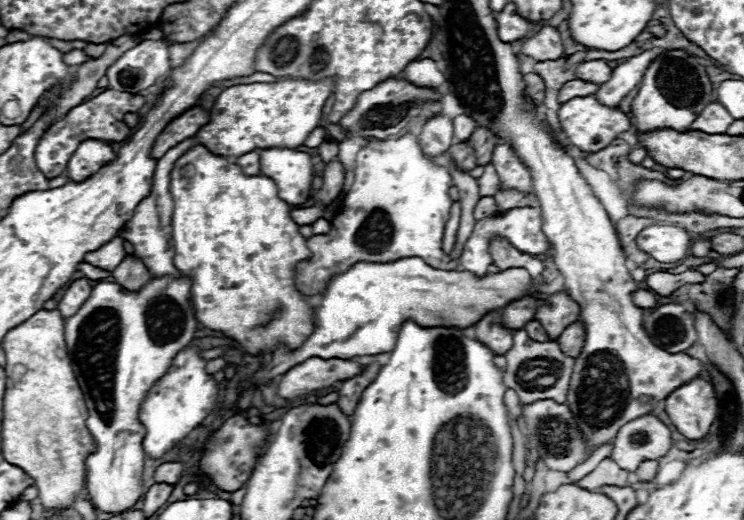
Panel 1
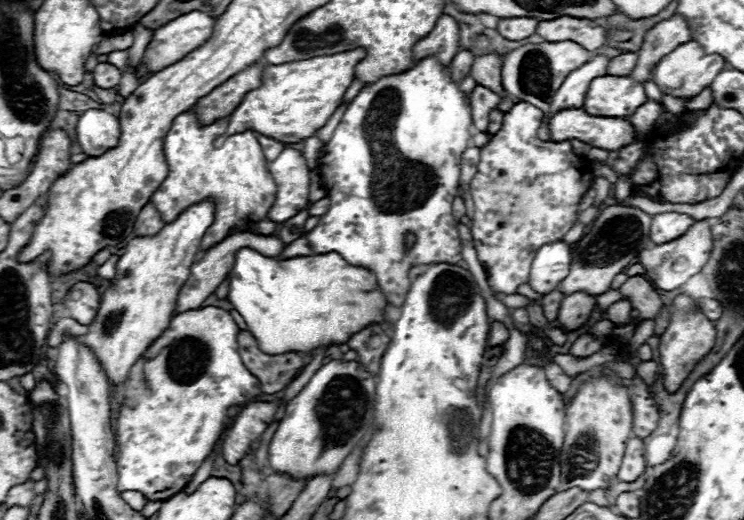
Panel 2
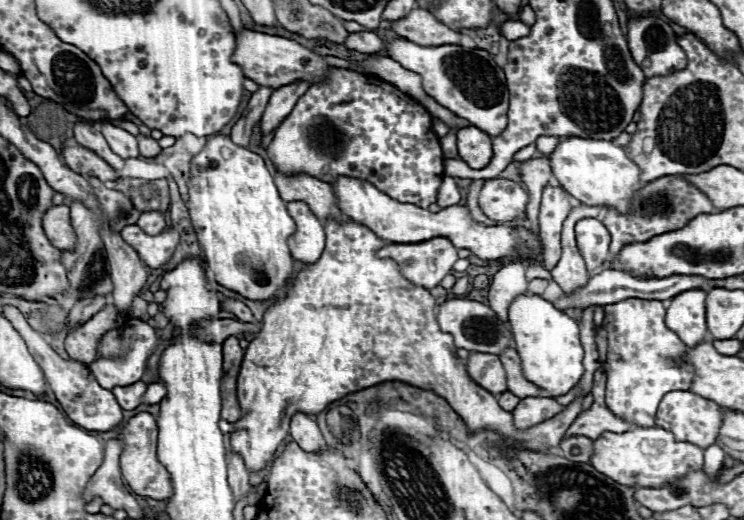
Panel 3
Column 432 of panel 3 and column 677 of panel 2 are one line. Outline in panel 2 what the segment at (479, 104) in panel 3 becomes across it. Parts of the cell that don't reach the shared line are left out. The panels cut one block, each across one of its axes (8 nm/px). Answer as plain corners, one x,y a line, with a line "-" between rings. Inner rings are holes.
690,40
686,44
680,44
678,48
674,48
670,54
666,54
656,64
652,76
654,76
656,86
664,94
688,100
688,98
694,98
696,94
700,94
704,88
708,88
712,84
712,80
716,78
716,72
720,72
724,68
724,64
726,62
724,62
722,56
718,56
718,54
704,54
702,46
698,42
694,42
694,40

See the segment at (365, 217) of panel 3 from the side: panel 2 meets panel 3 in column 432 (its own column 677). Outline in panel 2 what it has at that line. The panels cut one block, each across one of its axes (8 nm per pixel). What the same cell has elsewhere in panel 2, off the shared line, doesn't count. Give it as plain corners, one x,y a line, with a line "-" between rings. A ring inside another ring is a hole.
678,212
654,214
652,224
650,224
650,240
654,244
664,244
664,242
676,240
682,234
686,234
692,224
694,224
692,216
684,216

